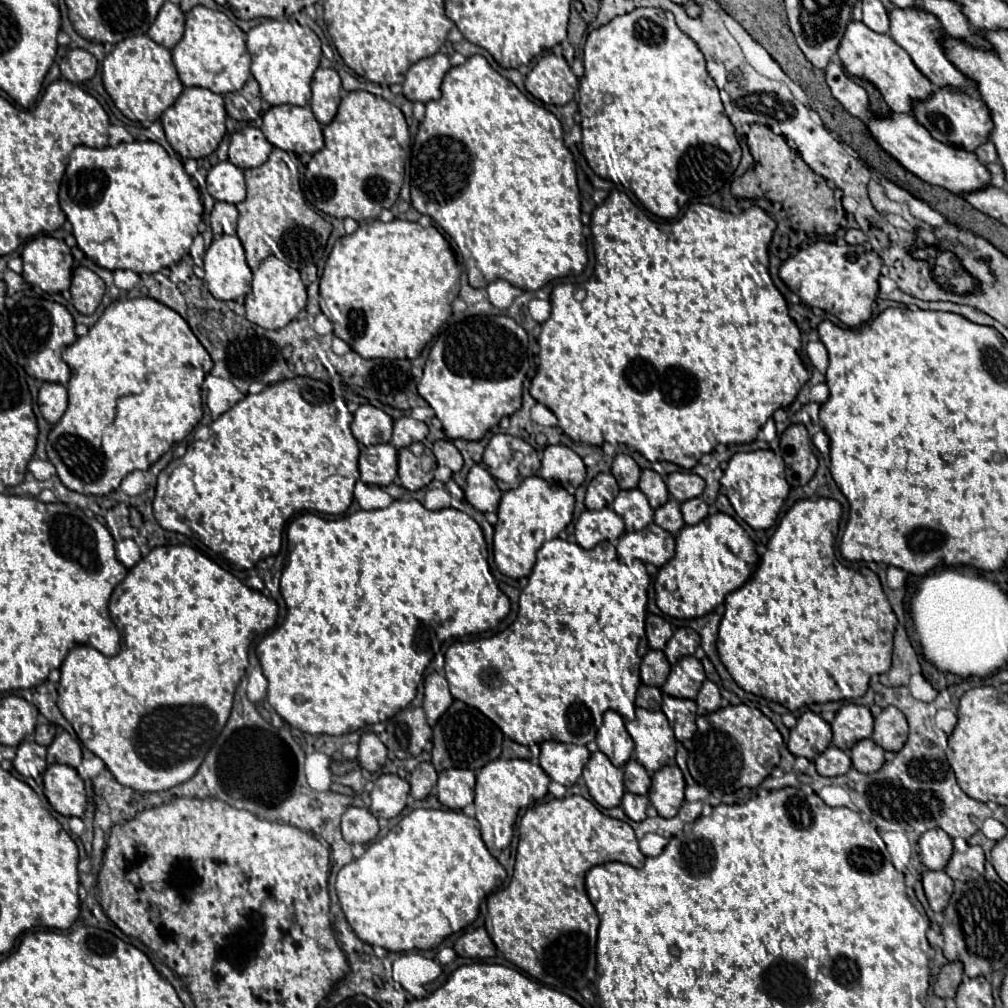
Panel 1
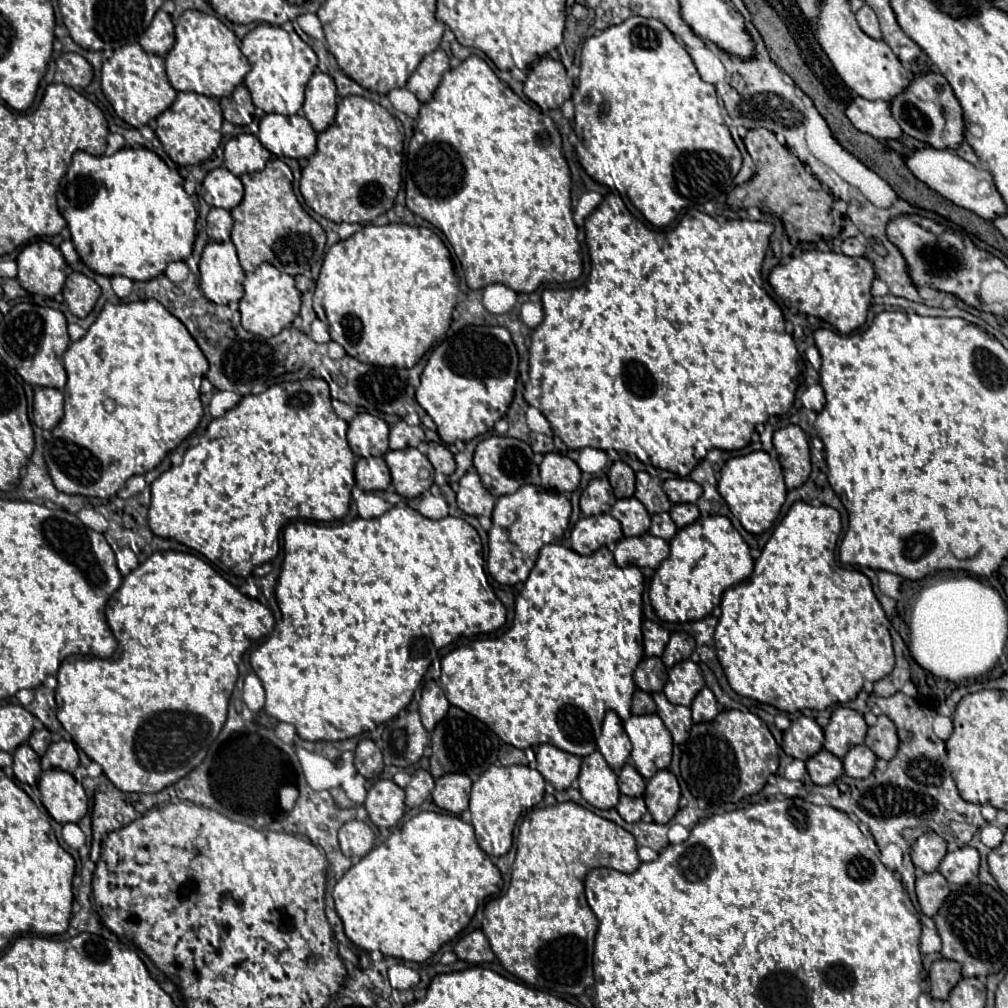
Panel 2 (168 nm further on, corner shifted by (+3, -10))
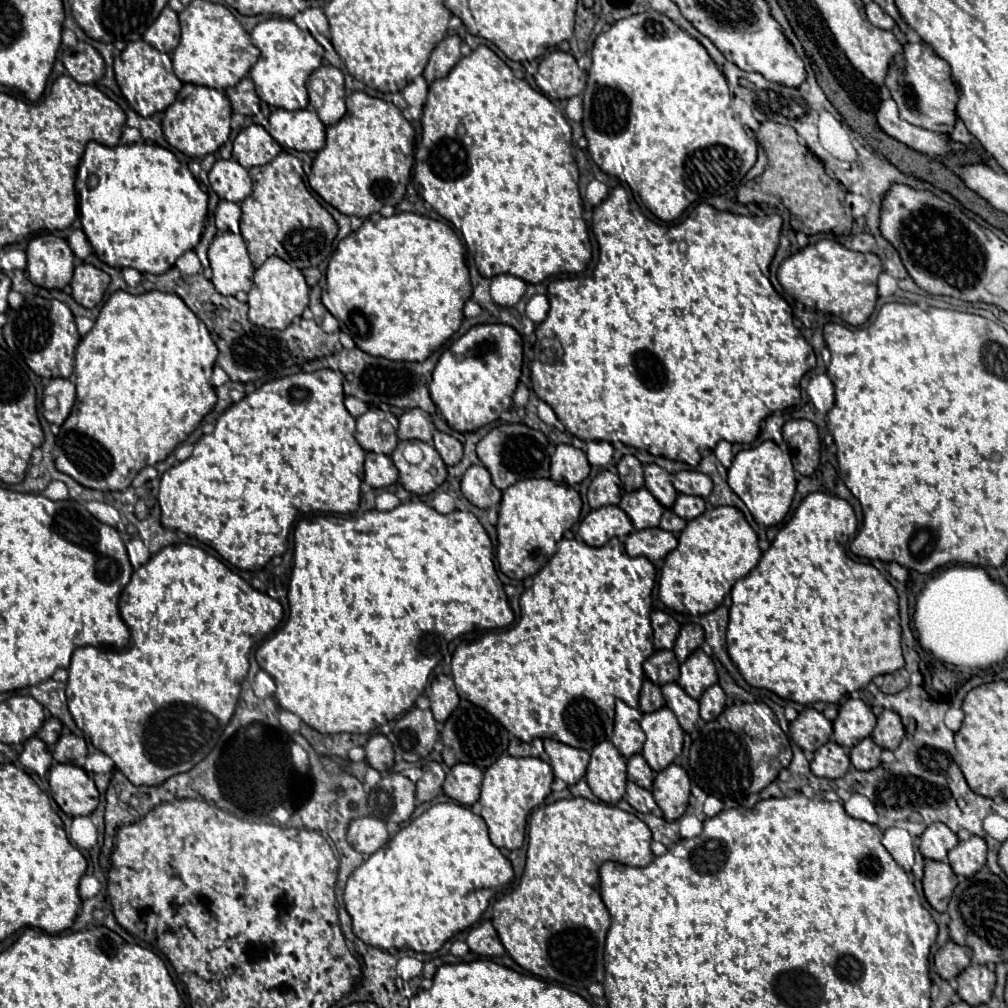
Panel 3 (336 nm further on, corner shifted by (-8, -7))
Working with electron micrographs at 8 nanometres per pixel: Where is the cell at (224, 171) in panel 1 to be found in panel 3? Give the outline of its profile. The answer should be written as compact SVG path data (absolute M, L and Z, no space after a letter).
M218 160L210 170L212 190L230 202L242 202L252 194L252 180L236 160Z

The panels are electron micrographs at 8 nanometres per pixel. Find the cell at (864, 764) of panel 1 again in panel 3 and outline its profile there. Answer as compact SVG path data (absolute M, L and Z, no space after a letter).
M864 738L852 748L850 760L858 770L872 770L880 764L880 754L882 754L882 748L874 744L872 738Z

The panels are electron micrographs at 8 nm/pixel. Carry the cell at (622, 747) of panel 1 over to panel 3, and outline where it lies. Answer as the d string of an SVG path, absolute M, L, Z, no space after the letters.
M616 700L616 720L614 720L614 734L612 744L618 748L618 752L624 758L630 758L632 754L642 752L644 744L644 732L640 728L642 712L626 706L622 700Z

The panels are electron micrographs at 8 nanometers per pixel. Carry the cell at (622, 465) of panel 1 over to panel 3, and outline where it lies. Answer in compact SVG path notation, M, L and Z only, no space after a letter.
M632 454L624 456L618 462L618 474L620 474L620 480L622 480L622 488L626 492L644 488L644 468L642 468L640 460L634 458Z

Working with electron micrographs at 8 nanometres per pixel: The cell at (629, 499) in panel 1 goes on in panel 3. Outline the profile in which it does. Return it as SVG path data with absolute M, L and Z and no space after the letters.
M634 490L626 492L622 496L620 508L628 514L636 530L646 530L646 528L656 528L660 522L660 516L664 512L664 506L646 490Z

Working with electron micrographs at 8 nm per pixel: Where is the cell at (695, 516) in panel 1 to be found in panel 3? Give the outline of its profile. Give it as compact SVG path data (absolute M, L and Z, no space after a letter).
M680 494L678 500L674 502L672 510L682 518L682 520L694 520L696 516L700 516L706 510L706 502L700 496L686 496Z

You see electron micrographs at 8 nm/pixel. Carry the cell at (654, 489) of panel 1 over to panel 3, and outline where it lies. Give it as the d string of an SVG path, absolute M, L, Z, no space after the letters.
M648 464L644 466L644 478L646 478L646 488L652 492L652 496L666 508L672 508L672 504L676 502L676 488L670 482L670 474L656 466L656 464Z

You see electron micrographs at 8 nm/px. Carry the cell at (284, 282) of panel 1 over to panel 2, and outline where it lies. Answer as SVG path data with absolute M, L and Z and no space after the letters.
M261 263L253 273L245 277L243 285L245 285L245 295L239 301L239 313L241 313L241 325L249 333L261 337L273 337L281 333L285 327L289 327L293 319L299 315L301 293L297 291L293 277L277 271L271 263Z

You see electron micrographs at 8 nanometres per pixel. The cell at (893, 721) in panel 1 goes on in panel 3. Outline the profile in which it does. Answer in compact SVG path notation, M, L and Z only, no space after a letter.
M884 710L878 716L878 724L872 732L872 740L880 744L880 748L896 750L904 738L904 726L900 722L900 716L892 710Z

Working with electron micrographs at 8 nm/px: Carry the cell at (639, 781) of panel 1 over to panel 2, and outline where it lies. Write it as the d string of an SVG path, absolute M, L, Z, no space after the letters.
M625 763L621 769L619 769L619 789L623 795L629 795L629 797L643 797L643 791L645 791L645 779L639 775L639 771Z

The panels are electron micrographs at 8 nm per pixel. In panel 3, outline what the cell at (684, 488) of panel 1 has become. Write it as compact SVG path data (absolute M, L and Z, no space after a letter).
M682 470L672 474L672 484L680 494L708 498L712 492L712 480L698 470Z

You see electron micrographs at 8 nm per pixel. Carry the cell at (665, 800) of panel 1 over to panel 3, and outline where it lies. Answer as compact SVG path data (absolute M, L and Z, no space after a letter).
M670 764L664 768L652 786L652 794L656 804L662 808L666 820L678 820L688 806L690 798L690 778L686 770L678 764Z

